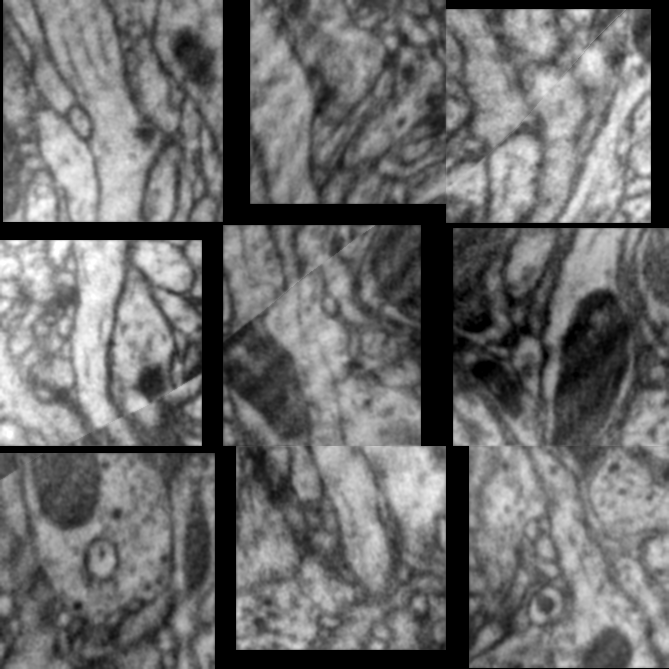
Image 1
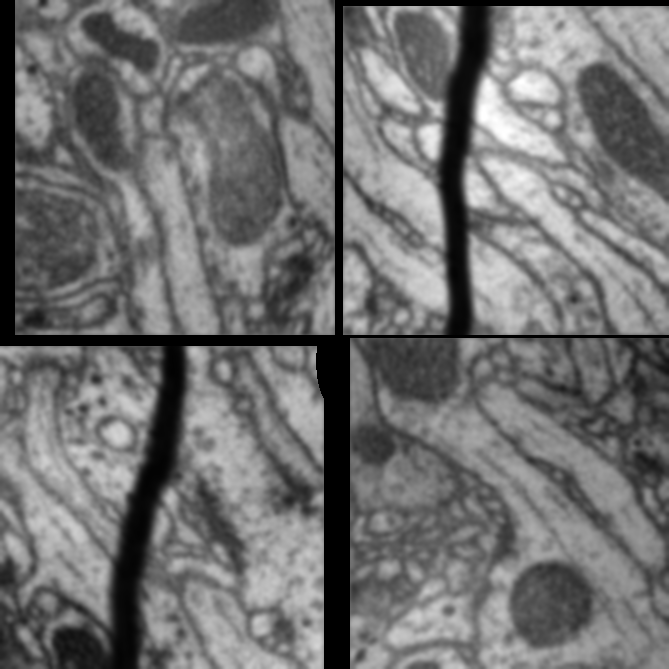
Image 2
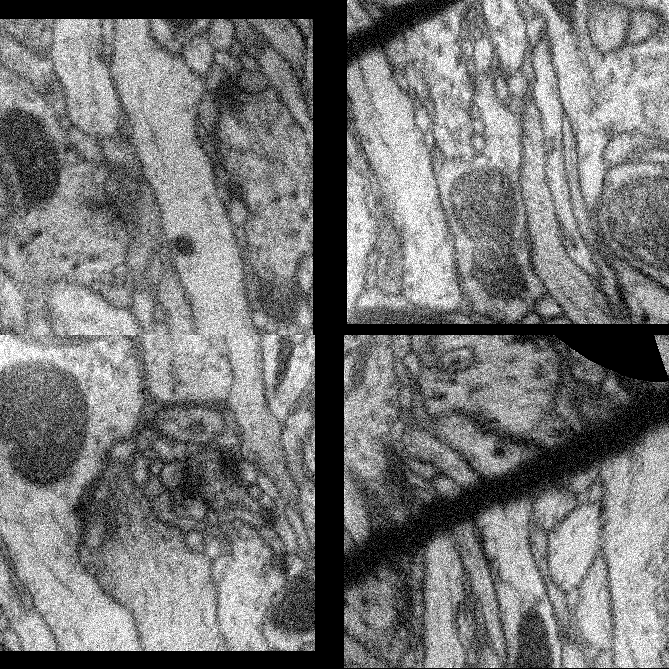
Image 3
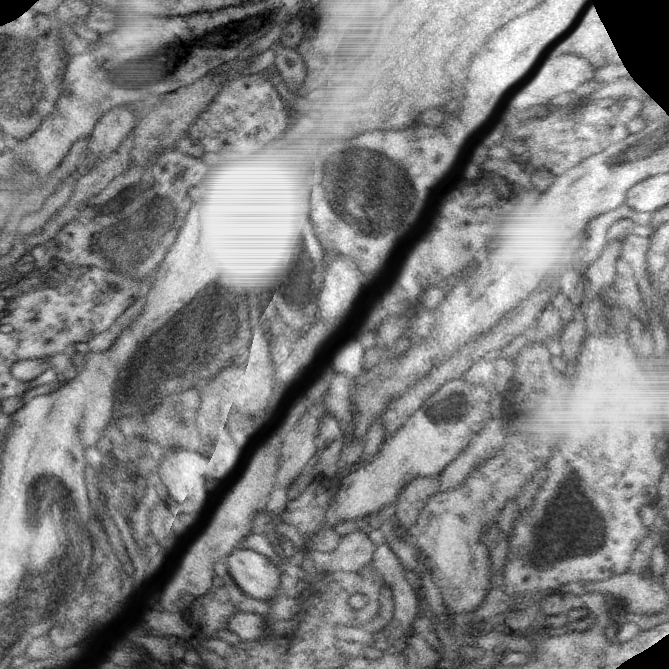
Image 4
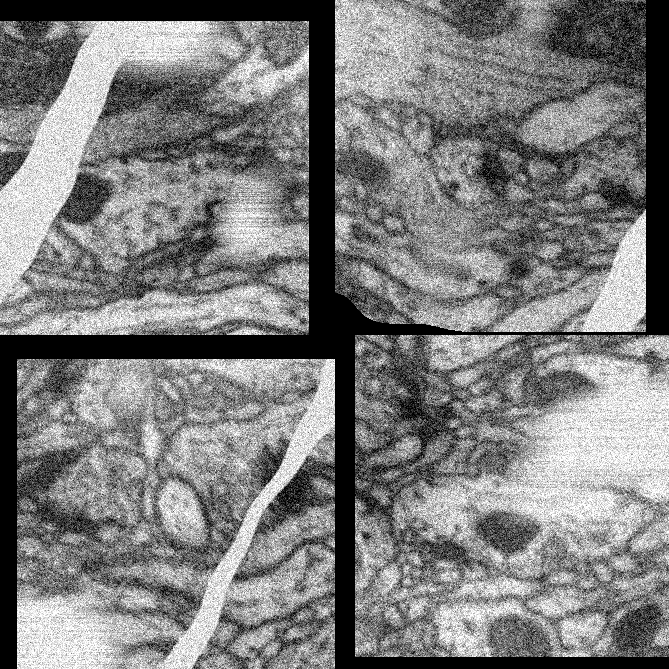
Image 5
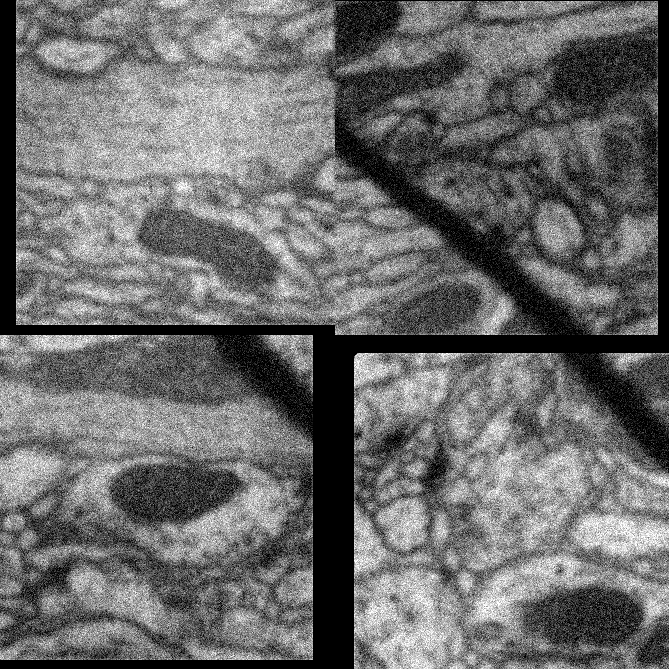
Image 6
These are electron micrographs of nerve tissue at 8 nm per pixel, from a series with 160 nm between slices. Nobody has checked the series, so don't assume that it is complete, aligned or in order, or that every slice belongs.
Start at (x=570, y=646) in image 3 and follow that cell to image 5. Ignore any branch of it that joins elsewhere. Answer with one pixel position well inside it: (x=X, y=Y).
(x=583, y=630)

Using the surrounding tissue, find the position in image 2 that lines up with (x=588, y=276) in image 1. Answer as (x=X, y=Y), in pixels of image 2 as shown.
(x=144, y=187)

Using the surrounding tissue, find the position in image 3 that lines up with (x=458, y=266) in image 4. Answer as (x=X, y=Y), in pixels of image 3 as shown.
(x=246, y=236)

